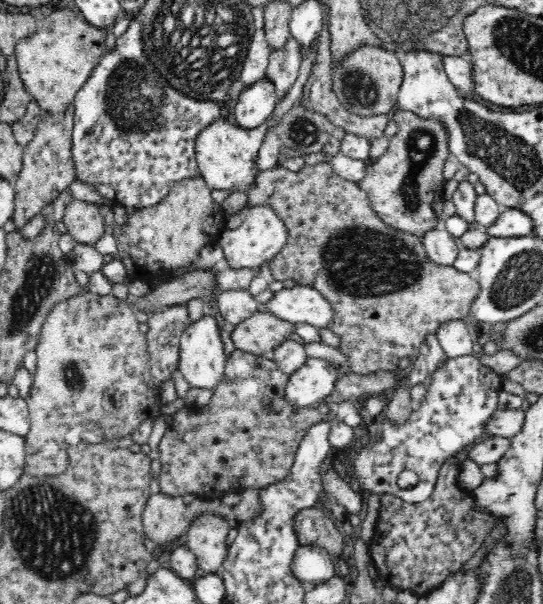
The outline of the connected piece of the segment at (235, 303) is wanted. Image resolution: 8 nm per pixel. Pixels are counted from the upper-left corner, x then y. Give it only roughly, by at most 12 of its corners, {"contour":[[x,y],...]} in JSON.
{"contour":[[248,289],[217,295],[217,309],[237,326],[259,310]]}

